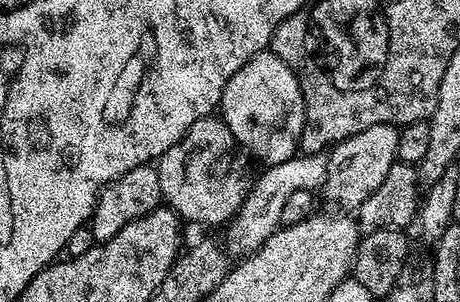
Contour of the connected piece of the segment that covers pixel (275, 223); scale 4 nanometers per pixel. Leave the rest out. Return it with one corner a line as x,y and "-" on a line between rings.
307,153
304,155
294,155
283,163
262,168
256,174
253,186
249,188
247,199
243,199
241,210
233,216
224,230
224,244
228,252
234,258
244,259
250,253
254,253
276,229
282,228
281,216
283,207
287,204
288,197
295,191
307,191
308,189
317,191
322,188
327,179
328,156
325,153

